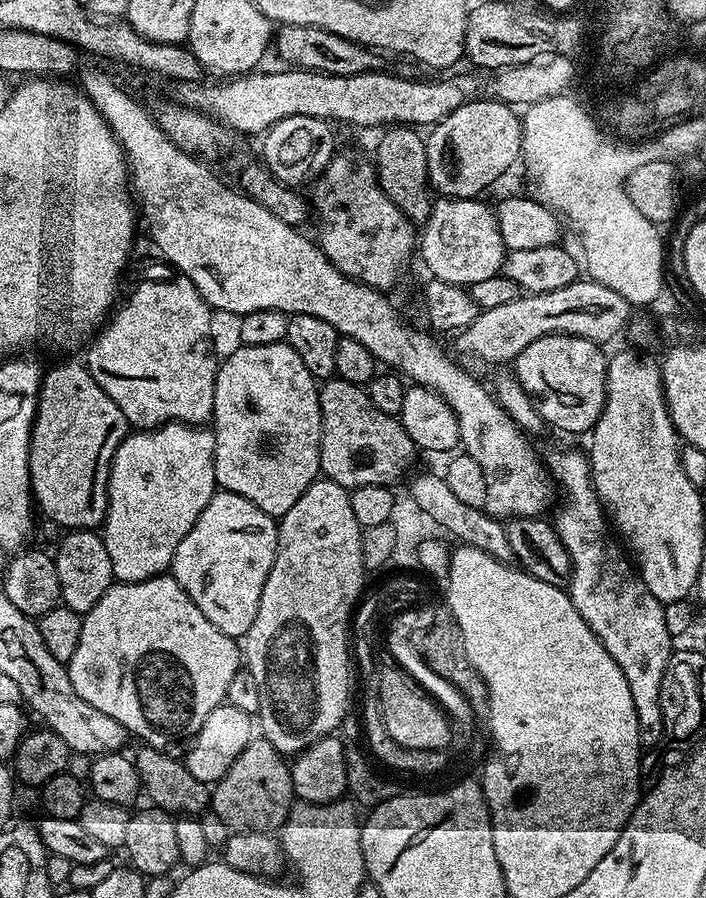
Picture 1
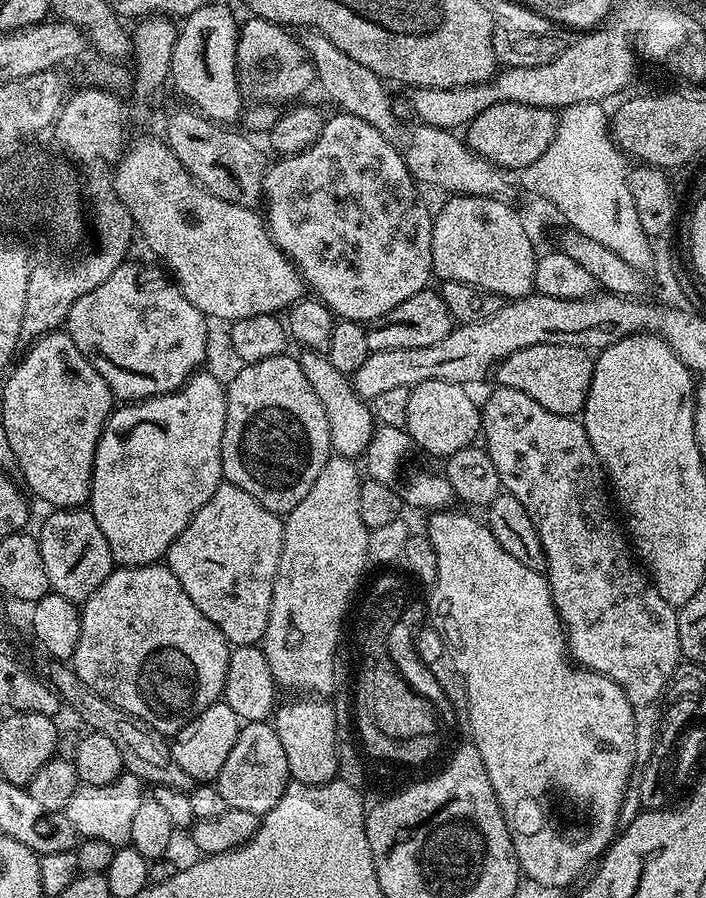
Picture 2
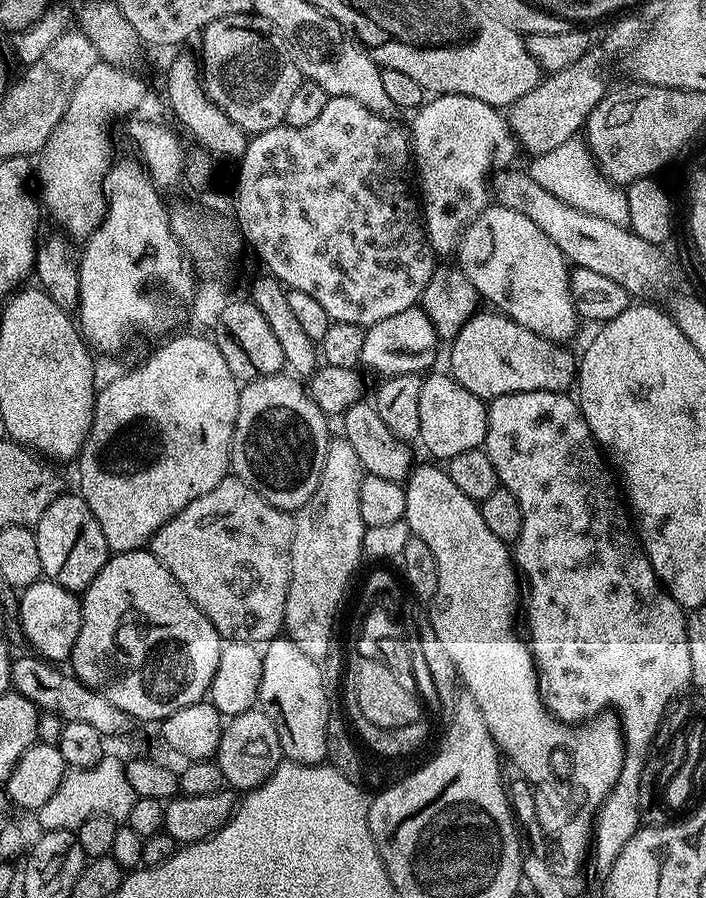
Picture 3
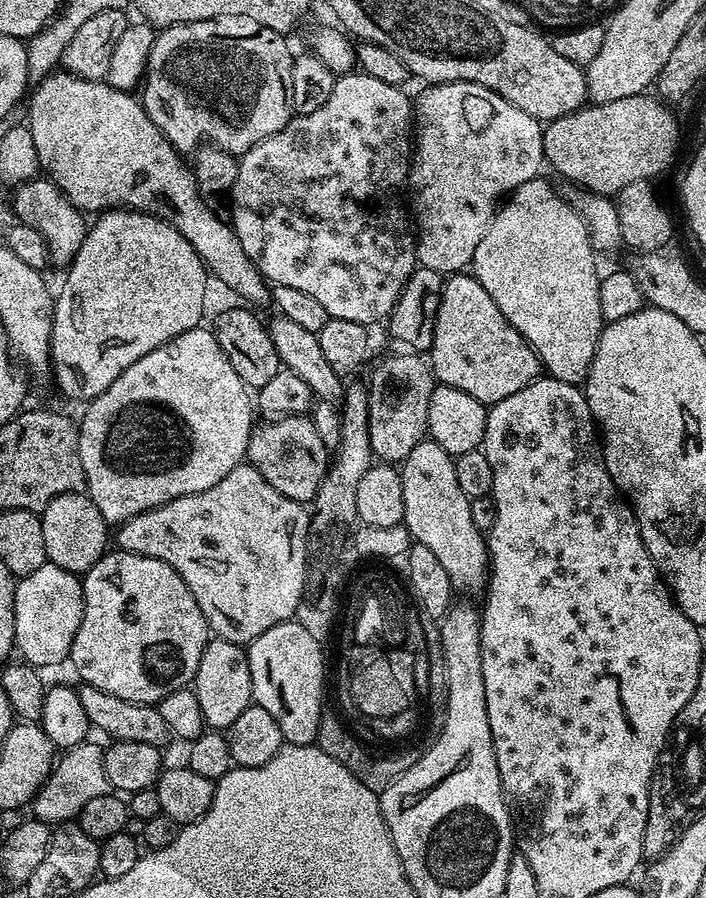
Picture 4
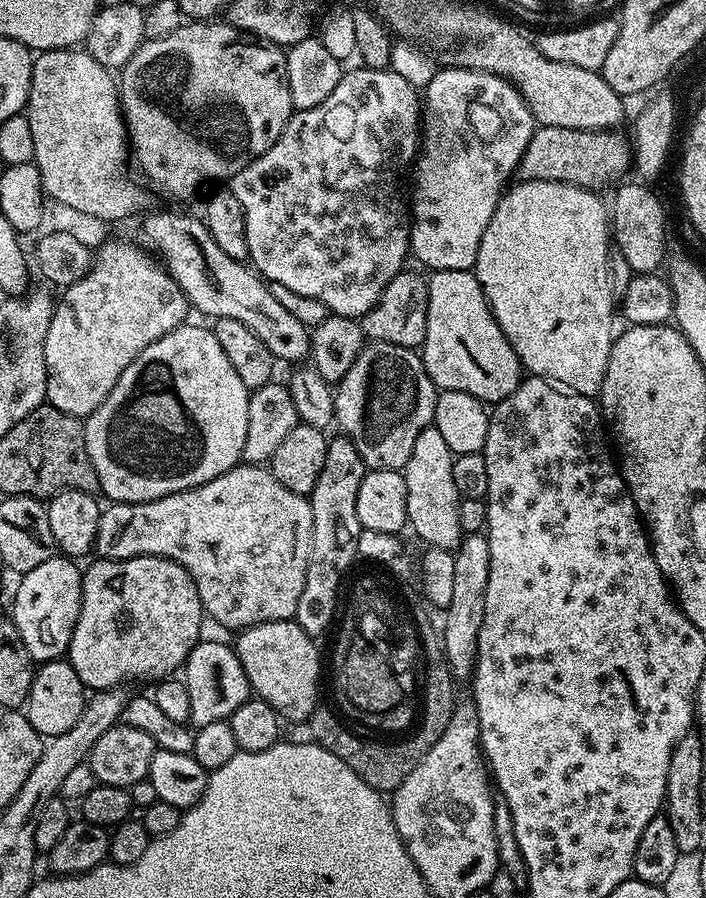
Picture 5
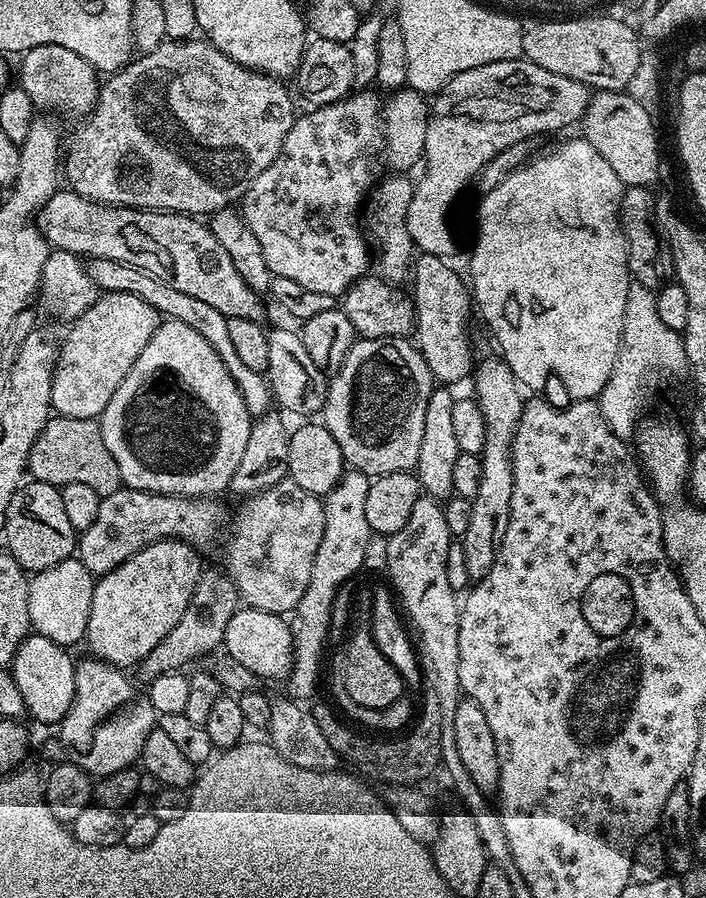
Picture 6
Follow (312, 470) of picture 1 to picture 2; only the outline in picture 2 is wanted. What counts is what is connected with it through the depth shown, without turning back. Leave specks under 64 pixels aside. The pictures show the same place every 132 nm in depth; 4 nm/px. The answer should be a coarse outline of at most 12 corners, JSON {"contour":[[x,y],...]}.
{"contour":[[295,355],[227,381],[224,480],[287,514],[333,455]]}

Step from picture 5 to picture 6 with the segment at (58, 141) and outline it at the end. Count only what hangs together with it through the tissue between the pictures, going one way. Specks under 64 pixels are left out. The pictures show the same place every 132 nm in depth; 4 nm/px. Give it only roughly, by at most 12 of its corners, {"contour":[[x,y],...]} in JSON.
{"contour":[[34,46],[18,87],[37,110],[84,118],[101,86],[66,46]]}

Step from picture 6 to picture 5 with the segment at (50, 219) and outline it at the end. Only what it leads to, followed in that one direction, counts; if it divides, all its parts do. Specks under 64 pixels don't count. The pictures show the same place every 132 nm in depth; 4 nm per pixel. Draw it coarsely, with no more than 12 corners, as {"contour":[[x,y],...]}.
{"contour":[[150,212],[139,239],[212,320],[233,318],[273,359],[311,331],[267,281],[223,253],[203,219]]}

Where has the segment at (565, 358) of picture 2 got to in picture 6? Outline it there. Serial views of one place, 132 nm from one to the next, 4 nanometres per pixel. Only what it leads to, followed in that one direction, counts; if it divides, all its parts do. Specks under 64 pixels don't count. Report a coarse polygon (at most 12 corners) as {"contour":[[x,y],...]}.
{"contour":[[417,255],[410,276],[415,343],[433,381],[474,368],[474,300],[439,256]]}

